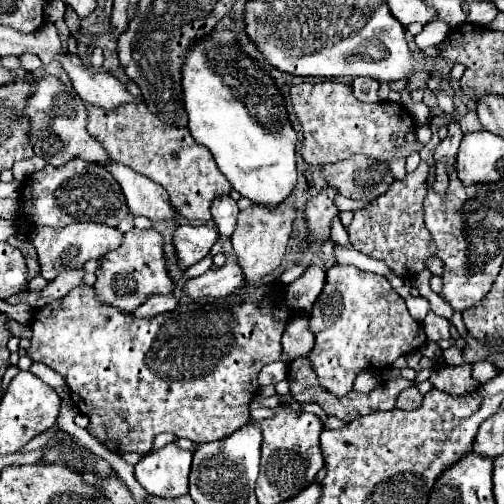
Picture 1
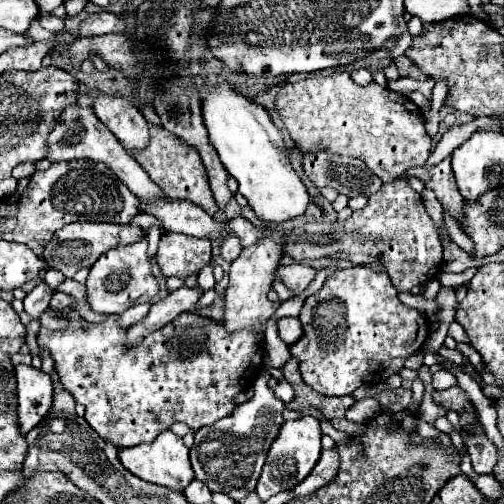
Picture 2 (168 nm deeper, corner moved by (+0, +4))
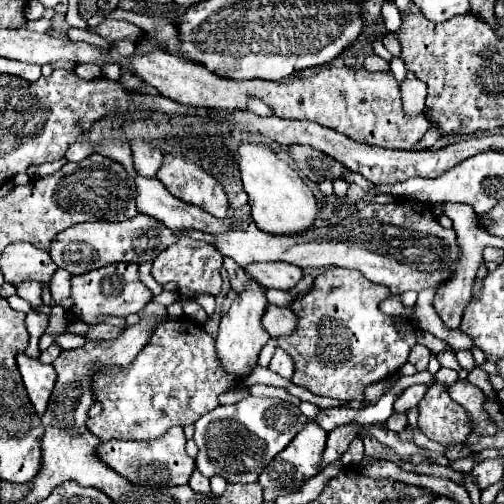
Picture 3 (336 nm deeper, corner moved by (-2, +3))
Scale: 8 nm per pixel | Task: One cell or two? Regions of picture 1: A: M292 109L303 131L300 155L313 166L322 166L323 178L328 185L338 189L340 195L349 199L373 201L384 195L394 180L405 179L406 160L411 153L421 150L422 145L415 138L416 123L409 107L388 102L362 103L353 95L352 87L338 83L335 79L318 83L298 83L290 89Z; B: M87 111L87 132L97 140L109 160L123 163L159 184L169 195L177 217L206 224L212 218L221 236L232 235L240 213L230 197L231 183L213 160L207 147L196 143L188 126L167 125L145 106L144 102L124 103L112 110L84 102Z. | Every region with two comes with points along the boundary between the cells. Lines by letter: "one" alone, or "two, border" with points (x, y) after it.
A: two, border (321, 165), (341, 160), (353, 153), (367, 154), (372, 158), (383, 161), (394, 179)
B: two, border (228, 195), (218, 195), (212, 201), (209, 209), (212, 217)

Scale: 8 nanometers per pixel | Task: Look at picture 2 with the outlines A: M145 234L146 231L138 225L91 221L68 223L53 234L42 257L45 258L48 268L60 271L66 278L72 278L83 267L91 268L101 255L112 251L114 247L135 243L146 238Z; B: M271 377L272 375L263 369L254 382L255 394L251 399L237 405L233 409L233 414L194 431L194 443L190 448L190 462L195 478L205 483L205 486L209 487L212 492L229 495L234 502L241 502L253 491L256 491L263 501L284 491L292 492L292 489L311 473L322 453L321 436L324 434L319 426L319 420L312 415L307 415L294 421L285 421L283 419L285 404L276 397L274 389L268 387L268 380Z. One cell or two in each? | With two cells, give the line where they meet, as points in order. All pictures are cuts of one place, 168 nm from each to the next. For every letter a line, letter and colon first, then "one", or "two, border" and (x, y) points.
A: one
B: two, border (285, 421), (280, 426), (278, 434), (268, 448), (255, 485), (256, 490)

